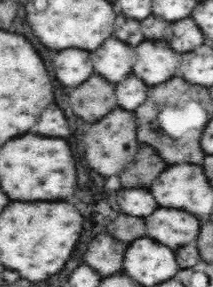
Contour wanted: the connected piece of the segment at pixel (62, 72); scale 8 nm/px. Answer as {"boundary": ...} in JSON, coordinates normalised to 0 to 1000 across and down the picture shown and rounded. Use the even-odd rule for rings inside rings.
{"boundary":[[[315,167],[258,188],[249,244],[258,244],[268,279],[296,300],[371,300],[437,258],[437,216],[418,202],[418,181]]]}

